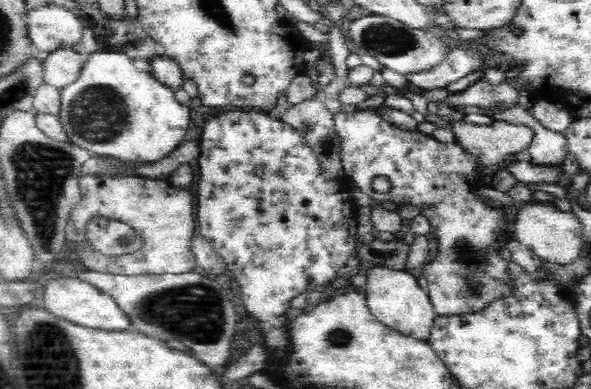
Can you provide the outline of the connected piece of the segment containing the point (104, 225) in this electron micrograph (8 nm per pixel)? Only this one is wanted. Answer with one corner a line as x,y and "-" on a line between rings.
102,216
86,224
86,240
93,250
107,256
131,254
143,246
143,239
127,223

